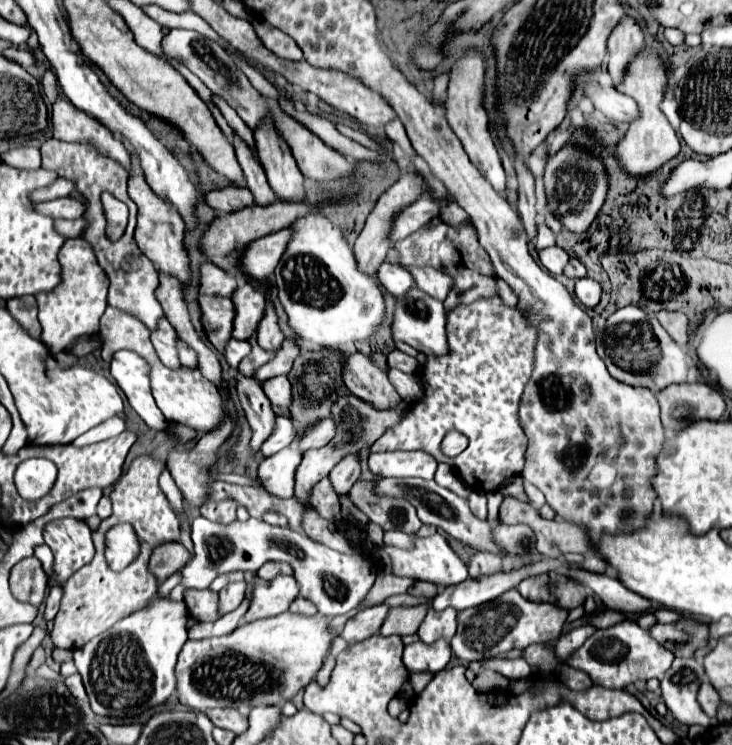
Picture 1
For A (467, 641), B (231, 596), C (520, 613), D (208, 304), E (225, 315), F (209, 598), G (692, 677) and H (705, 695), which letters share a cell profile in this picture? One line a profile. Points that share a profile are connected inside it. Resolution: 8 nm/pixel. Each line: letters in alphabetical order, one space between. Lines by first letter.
A C
B
D E
F
G
H

